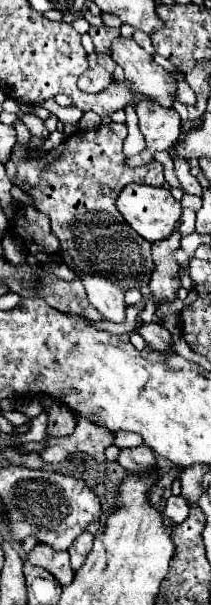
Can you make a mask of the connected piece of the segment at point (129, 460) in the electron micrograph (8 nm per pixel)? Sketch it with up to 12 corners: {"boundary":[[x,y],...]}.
{"boundary":[[147,446],[123,448],[117,462],[129,472],[159,468]]}

